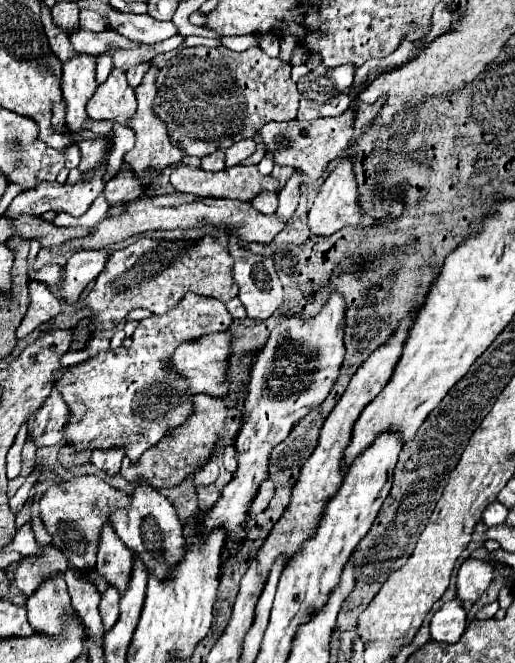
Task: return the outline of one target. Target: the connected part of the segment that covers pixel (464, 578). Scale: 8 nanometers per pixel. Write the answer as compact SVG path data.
M466 559L456 579L458 599L476 603L486 593L492 581L494 581L494 569L490 563L480 559Z

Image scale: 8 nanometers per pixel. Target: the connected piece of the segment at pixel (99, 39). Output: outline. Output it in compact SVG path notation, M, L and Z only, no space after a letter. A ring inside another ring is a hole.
M78 29L78 33L74 33L74 37L70 37L72 47L78 53L88 53L88 55L102 55L110 49L136 49L138 43L132 39L122 37L116 31L102 31L102 33L90 33L84 29Z

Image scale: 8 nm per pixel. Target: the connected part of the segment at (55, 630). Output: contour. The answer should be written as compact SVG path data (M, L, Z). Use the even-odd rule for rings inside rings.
M64 575L46 579L44 585L38 587L38 591L32 597L28 597L26 609L28 609L30 625L36 633L42 633L48 637L62 635L66 625L62 617L72 613Z

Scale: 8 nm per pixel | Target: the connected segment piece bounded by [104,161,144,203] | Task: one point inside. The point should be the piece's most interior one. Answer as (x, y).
(124, 187)

